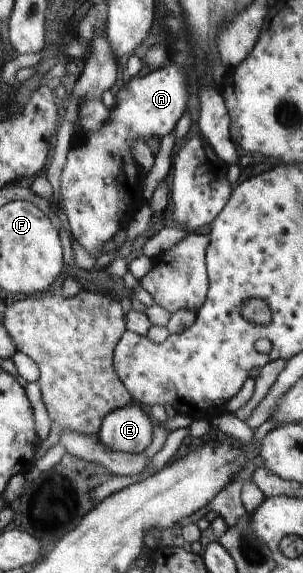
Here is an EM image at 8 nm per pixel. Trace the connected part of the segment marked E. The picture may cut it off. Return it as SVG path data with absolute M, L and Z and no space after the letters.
M141 407L114 410L101 423L97 436L104 447L116 453L141 454L152 443L154 424Z

